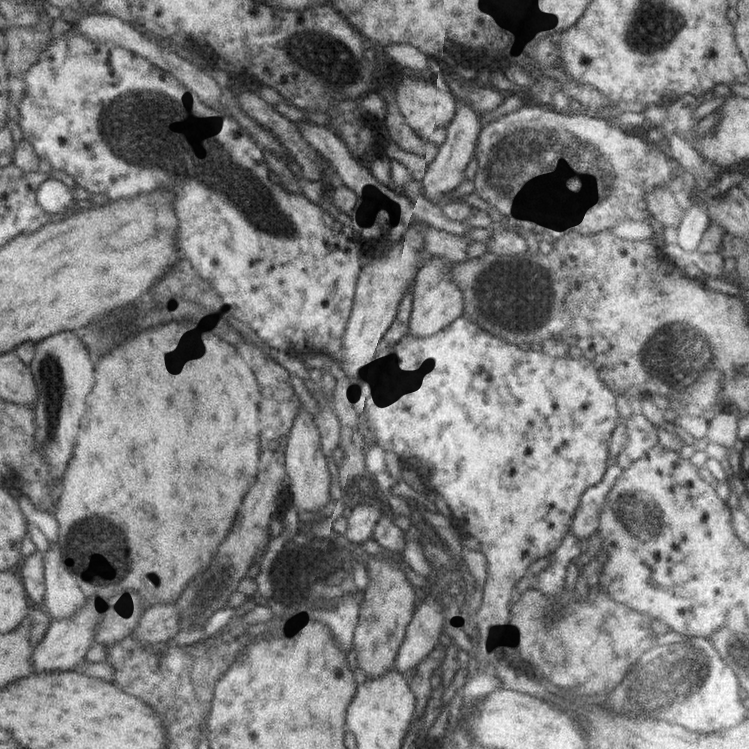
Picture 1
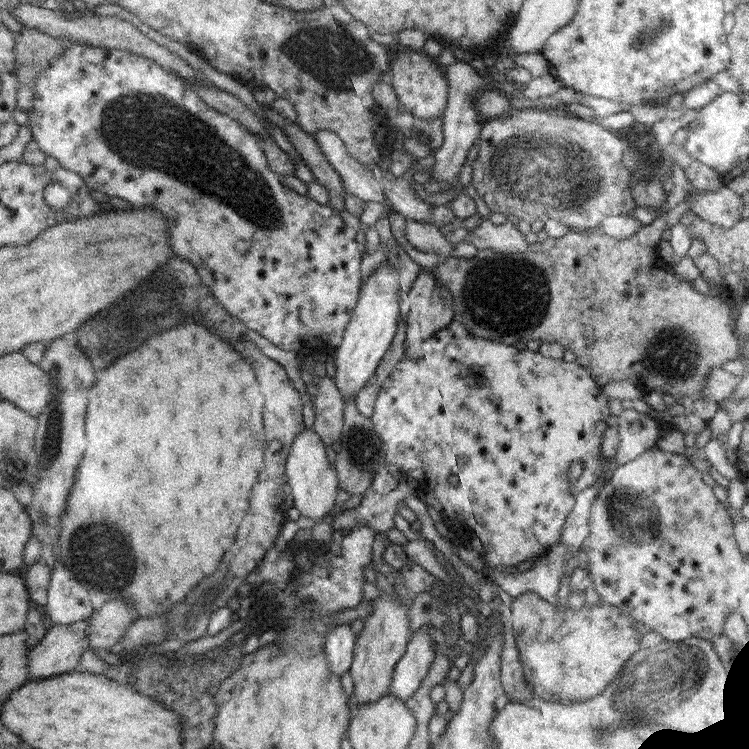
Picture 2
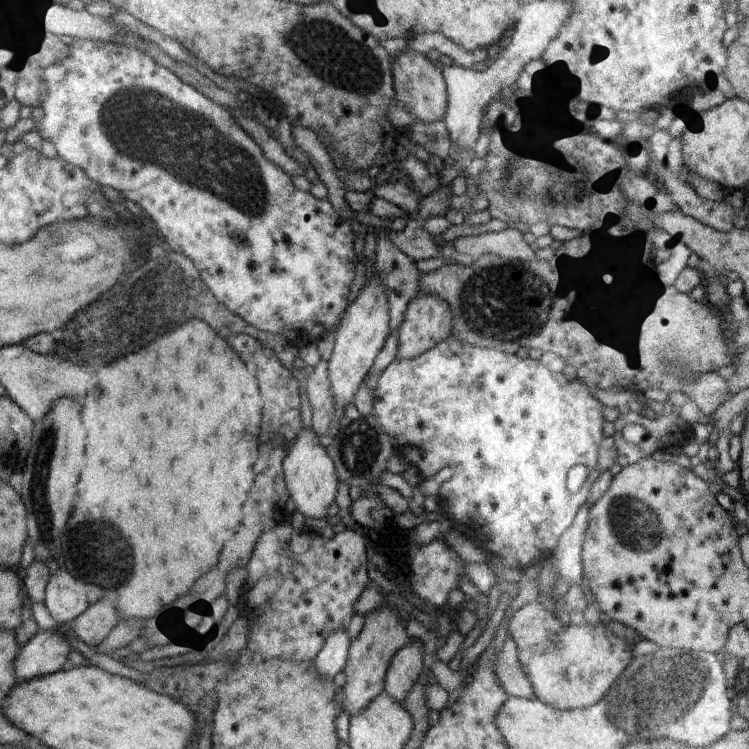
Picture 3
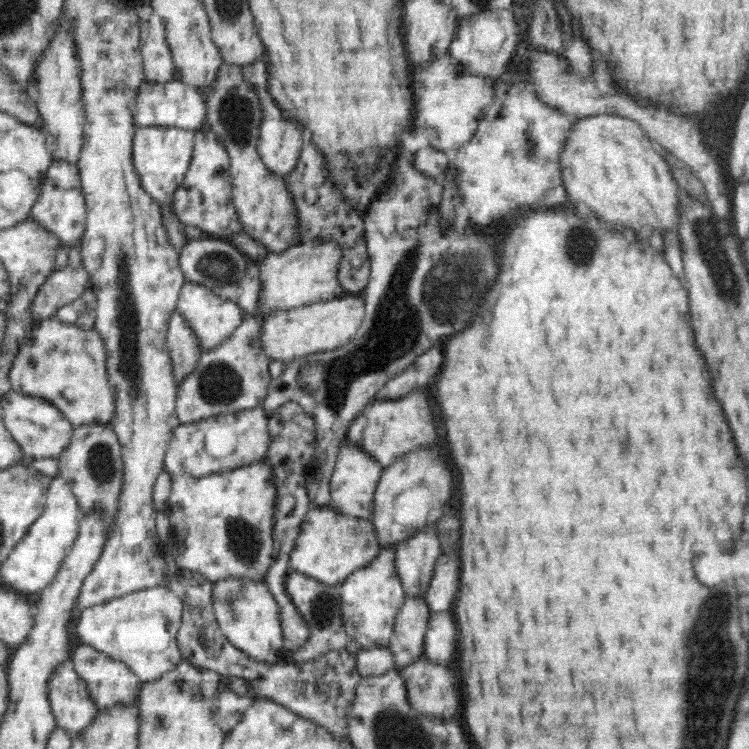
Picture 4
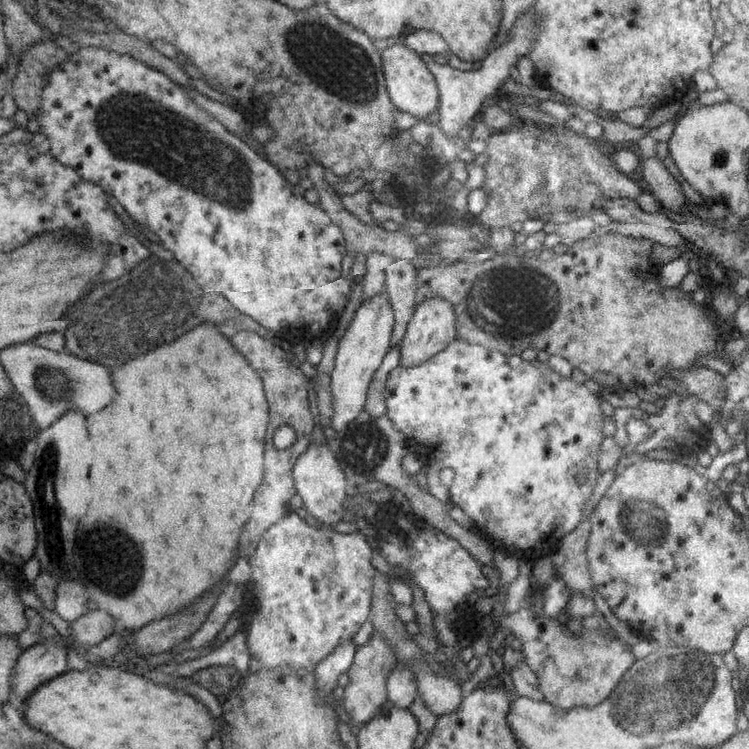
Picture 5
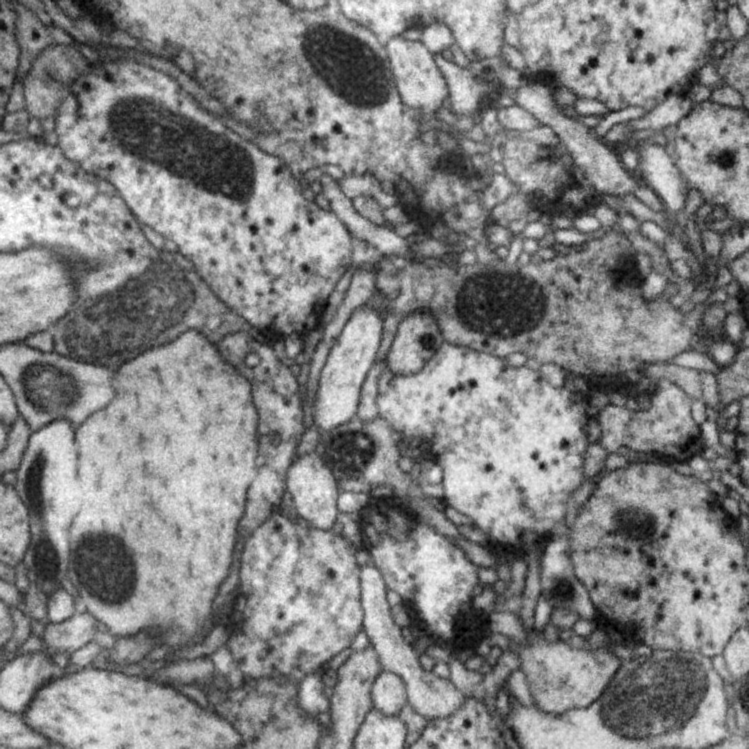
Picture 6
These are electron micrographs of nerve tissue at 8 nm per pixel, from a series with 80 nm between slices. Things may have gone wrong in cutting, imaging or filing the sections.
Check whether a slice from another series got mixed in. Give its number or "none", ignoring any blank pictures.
4

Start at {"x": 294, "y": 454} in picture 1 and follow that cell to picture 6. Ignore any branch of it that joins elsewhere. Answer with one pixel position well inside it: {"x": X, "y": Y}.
{"x": 313, "y": 485}

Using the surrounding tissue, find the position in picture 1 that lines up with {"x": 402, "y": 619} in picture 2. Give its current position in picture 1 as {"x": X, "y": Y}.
{"x": 402, "y": 605}

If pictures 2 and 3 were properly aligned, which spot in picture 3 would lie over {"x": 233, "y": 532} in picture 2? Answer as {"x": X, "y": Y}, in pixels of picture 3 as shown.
{"x": 231, "y": 525}

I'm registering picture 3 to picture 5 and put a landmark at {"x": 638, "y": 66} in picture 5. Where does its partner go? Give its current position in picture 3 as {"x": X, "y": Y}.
{"x": 646, "y": 65}

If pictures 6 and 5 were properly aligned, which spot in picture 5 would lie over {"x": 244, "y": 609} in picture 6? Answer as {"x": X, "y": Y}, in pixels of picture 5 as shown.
{"x": 252, "y": 608}

